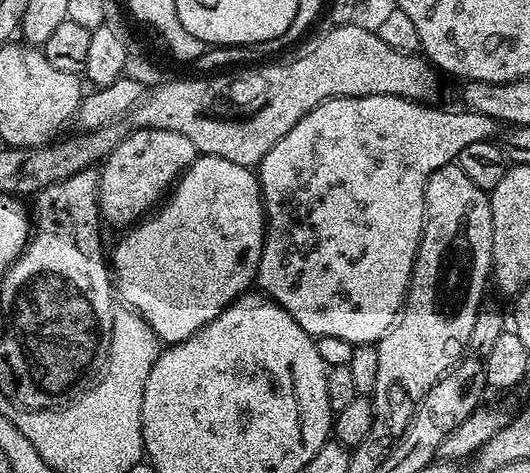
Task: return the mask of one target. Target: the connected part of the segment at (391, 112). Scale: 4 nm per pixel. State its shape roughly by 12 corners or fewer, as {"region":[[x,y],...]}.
{"region":[[331,98],[260,161],[255,285],[379,342],[424,193],[498,123]]}

